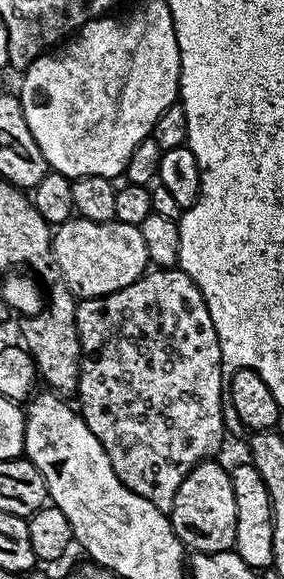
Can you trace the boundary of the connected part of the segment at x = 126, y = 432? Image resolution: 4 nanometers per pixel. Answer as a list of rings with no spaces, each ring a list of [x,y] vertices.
[[[152,267],[129,286],[122,287],[121,290],[114,291],[110,295],[83,298],[76,306],[76,322],[80,340],[80,378],[75,392],[75,396],[80,397],[78,412],[84,418],[86,427],[94,431],[98,443],[102,443],[110,459],[110,467],[114,467],[118,479],[122,479],[122,483],[126,483],[130,491],[142,495],[142,499],[150,499],[154,507],[171,514],[174,495],[178,495],[178,487],[182,487],[182,479],[186,479],[186,475],[190,475],[190,471],[200,461],[215,458],[220,444],[224,441],[226,377],[222,372],[222,351],[218,347],[218,331],[214,331],[214,323],[210,319],[206,299],[202,299],[202,291],[198,291],[194,279],[190,279],[190,275],[186,275],[179,267]]]

